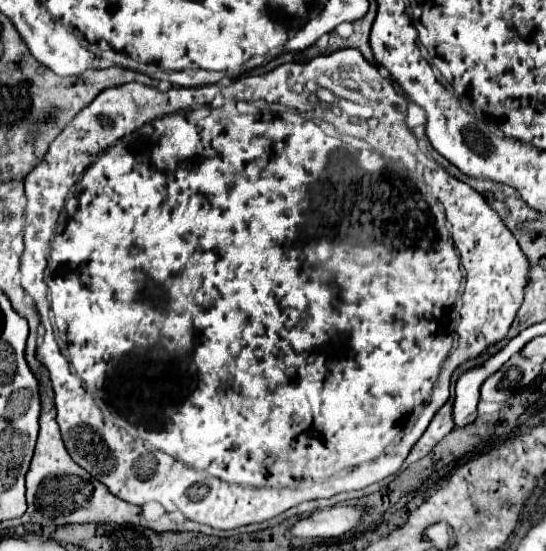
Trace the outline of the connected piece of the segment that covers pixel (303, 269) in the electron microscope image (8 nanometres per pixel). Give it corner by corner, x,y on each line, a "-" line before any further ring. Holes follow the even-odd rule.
345,48
345,50
337,50
337,52
333,52
333,54
329,54
329,56
317,56
317,58
313,58
313,60
309,60
309,62
291,62
291,64
281,64
281,66
277,66
277,68
275,68
275,70
271,70
271,72
267,72
267,74
261,74
261,76
241,76
241,78
237,78
237,80
235,80
235,82
233,82
233,84
231,84
231,86
229,86
229,88
221,88
221,86
215,86
215,84
213,84
213,86
201,86
201,88
171,88
171,90
169,90
169,92
159,92
159,90
157,90
157,88
149,88
149,86
143,86
143,84
137,84
137,82
133,82
133,84
127,84
127,86
125,86
125,84
123,84
123,86
115,86
115,88
107,88
107,90
103,90
103,92
101,92
101,94
99,94
99,96
97,96
97,98
95,98
95,100
93,100
93,102
91,102
91,104
89,104
89,106
87,106
87,108
83,108
83,110
81,110
81,112
79,112
79,114
77,114
77,116
75,116
75,118
73,118
73,120
71,120
71,122
69,122
69,124
67,124
67,126
65,126
65,128
63,128
63,130
61,130
61,134
59,134
59,136
57,136
57,138
55,138
55,140
53,140
53,144
51,144
51,146
49,146
49,150
47,150
47,154
45,154
45,158
43,158
43,160
41,160
41,162
39,162
39,164
37,164
37,166
35,166
35,168
33,168
33,170
31,170
31,172
29,172
29,174
27,174
27,176
25,176
25,196
27,196
27,206
25,206
25,226
23,226
23,230
25,230
25,236
23,236
23,240
25,240
25,252
23,252
23,258
21,258
21,286
23,286
23,288
25,288
25,292
27,292
27,294
29,294
29,296
31,296
31,298
33,298
33,300
35,300
35,306
37,306
37,312
39,312
39,316
41,316
41,324
43,324
43,328
45,328
45,336
43,336
43,342
41,342
41,344
39,344
39,348
37,348
37,360
39,360
39,362
41,362
41,364
43,364
43,366
47,366
47,370
49,370
49,374
51,374
51,382
53,382
53,390
55,390
55,406
57,406
57,422
59,422
59,428
61,428
61,436
63,436
63,442
65,442
65,448
67,448
67,452
69,452
69,456
71,456
71,458
73,458
73,460
75,460
75,462
77,462
77,464
79,464
79,466
81,466
81,468
85,468
85,470
87,470
87,472
89,472
89,474
91,474
91,476
93,476
93,478
97,478
97,480
99,480
99,482
103,482
103,484
105,484
105,486
107,486
107,488
109,488
109,490
111,490
111,492
113,492
113,494
115,494
115,496
117,496
117,498
121,498
121,500
125,500
125,502
129,502
129,504
135,504
135,506
143,506
143,504
147,504
147,502
159,502
159,504
161,504
161,506
163,506
163,508
165,508
165,510
167,510
167,512
181,512
181,514
183,514
183,516
185,516
185,518
189,518
189,520
193,520
193,522
199,522
199,524
207,524
207,526
211,526
211,528
219,528
219,530
233,530
233,528
237,528
237,526
245,526
245,524
253,524
253,522
263,522
263,520
269,520
269,518
273,518
273,516
277,516
277,514
281,514
281,512
285,512
285,510
287,510
287,508
291,508
291,506
295,506
295,504
301,504
301,502
305,502
305,500
317,500
317,498
331,498
331,496
335,496
335,494
341,494
341,492
351,492
351,490
361,490
361,488
365,488
365,486
369,486
369,484
375,484
375,482
379,482
379,480
383,480
383,478
387,478
387,476
391,476
391,474
395,474
395,472
397,472
397,470
399,470
399,468
401,468
401,464
403,464
403,460
405,460
405,458
407,458
407,454
409,454
409,450
411,450
411,446
413,446
413,444
415,444
415,442
417,442
417,440
419,440
419,436
421,436
421,434
423,434
423,432
425,432
425,430
427,430
427,426
429,426
429,422
431,422
431,418
433,418
433,416
435,416
435,412
437,412
437,410
439,410
439,408
441,408
441,406
443,406
443,404
445,404
445,402
447,402
447,400
449,400
449,384
447,384
447,382
449,382
449,380
451,380
451,374
453,374
453,370
455,370
455,368
457,368
457,366
459,366
459,364
461,364
461,362
465,362
465,360
467,360
467,358
475,358
475,356
479,356
479,354
481,354
481,352
483,352
483,350
485,350
485,348
487,348
487,346
491,346
491,344
495,344
495,342
499,342
499,340
501,340
501,338
503,338
503,336
505,336
505,334
507,334
507,330
509,330
509,326
511,326
511,322
513,322
513,318
515,318
515,314
517,314
517,310
519,310
519,306
521,306
521,302
523,302
523,288
525,288
525,284
527,284
527,272
529,272
529,262
527,262
527,258
525,258
525,254
523,254
523,252
521,252
521,248
519,248
519,244
517,244
517,240
515,240
515,236
513,236
513,234
511,234
511,232
509,232
509,230
507,230
507,226
505,226
505,224
503,224
503,220
501,220
501,218
499,218
499,216
497,216
497,212
495,212
495,210
493,210
493,208
491,208
491,206
489,206
489,204
487,204
487,202
485,202
485,198
483,198
483,196
481,196
481,194
477,194
477,192
475,192
475,190
473,190
473,188
469,188
469,186
467,186
467,184
465,184
465,182
459,182
459,180
455,180
455,178
453,178
453,176
451,176
451,174
450,174
450,173
449,173
449,172
448,172
448,170
447,170
447,168
446,168
446,167
445,167
445,166
446,166
446,165
452,165
452,164
450,164
450,163
449,163
449,162
448,162
448,161
447,161
447,160
444,160
444,161
443,161
443,157
442,157
442,159
440,159
440,156
439,156
439,159
438,159
438,157
437,157
437,158
436,158
436,156
437,156
437,155
440,155
440,154
439,154
439,153
438,153
438,152
437,152
437,151
436,151
436,150
435,150
435,149
434,149
434,148
433,148
433,147
432,147
432,146
431,146
431,144
430,144
430,142
429,142
429,140
428,140
428,138
427,138
427,137
426,137
426,135
425,135
425,122
426,122
426,114
425,114
425,111
424,111
424,110
423,110
423,109
422,109
422,108
421,108
421,112
410,112
410,110
408,110
408,108
407,108
407,100
405,100
405,96
401,96
401,94
397,94
397,92
395,92
395,90
393,90
393,82
391,82
391,80
385,80
385,78
383,78
383,76
381,76
381,74
379,74
379,70
377,70
377,66
373,66
373,64
369,64
369,62
367,62
367,60
365,60
365,58
363,58
363,54
361,54
361,52
359,52
359,50
353,50
353,48
-
341,86
345,86
345,88
347,88
347,90
349,90
349,100
343,100
343,98
345,98
345,90
341,90
-
217,92
221,92
221,94
223,94
223,96
227,96
227,94
229,94
229,98
237,98
237,100
245,100
245,102
237,102
237,100
229,100
229,102
225,102
225,104
223,104
223,106
219,106
219,108
213,108
213,106
205,106
205,104
209,104
209,102
211,102
211,100
213,100
213,98
215,98
215,94
217,94
-
249,100
265,100
265,102
279,102
279,104
285,104
285,106
289,106
289,108
293,108
293,109
294,109
294,111
295,111
295,112
299,112
299,114
303,114
303,115
305,115
305,117
306,117
306,119
305,119
305,118
301,118
301,116
297,116
297,114
293,114
293,112
289,112
289,110
285,110
285,112
277,112
277,114
275,114
275,112
269,112
269,110
261,110
261,108
257,108
257,106
253,106
253,104
251,104
251,102
249,102
-
445,212
447,212
447,218
449,218
449,222
451,222
451,236
449,236
449,232
447,232
447,220
445,220
-
455,248
456,248
456,250
457,250
457,252
458,252
458,254
461,254
461,264
463,264
463,268
465,268
465,272
467,272
467,274
465,274
465,280
467,280
467,282
465,282
465,292
463,292
463,306
461,306
461,310
460,310
460,312
459,312
459,314
460,314
460,317
461,317
461,318
460,318
460,322
459,322
459,328
457,328
457,329
456,329
456,332
455,332
455,333
456,333
456,337
455,337
455,344
456,344
456,343
457,343
457,344
456,344
456,346
455,346
455,348
453,348
453,306
455,306
455,302
457,302
457,286
459,286
459,280
461,280
461,268
459,268
459,266
457,266
457,262
455,262
455,260
457,260
457,258
459,258
459,256
457,256
457,252
455,252
-
47,256
49,256
49,260
51,260
51,264
49,264
49,288
51,288
51,302
49,302
49,294
47,294
47,290
49,290
49,288
47,288
47,284
45,284
45,282
43,282
43,270
45,270
45,260
47,260

